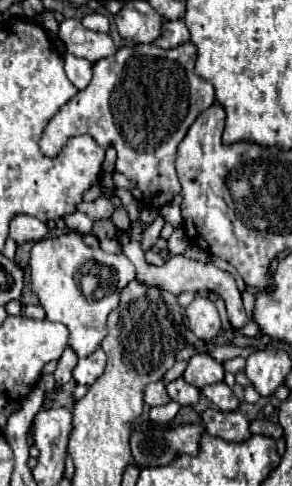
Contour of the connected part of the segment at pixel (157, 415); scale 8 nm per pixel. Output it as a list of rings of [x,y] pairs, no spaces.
[[[167,403],[167,405],[161,405],[161,407],[153,407],[151,409],[151,413],[149,413],[149,417],[151,417],[151,421],[153,423],[159,423],[159,425],[167,425],[175,415],[177,415],[177,411],[179,411],[179,403]]]

